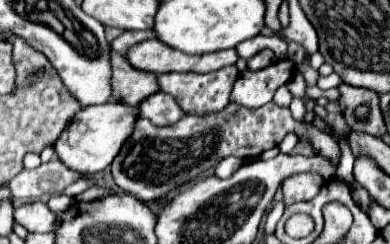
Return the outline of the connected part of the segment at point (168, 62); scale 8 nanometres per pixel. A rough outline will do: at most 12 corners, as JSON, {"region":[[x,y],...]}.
{"region":[[159,41],[127,49],[127,63],[147,73],[209,73],[239,59],[235,49],[187,57]]}

